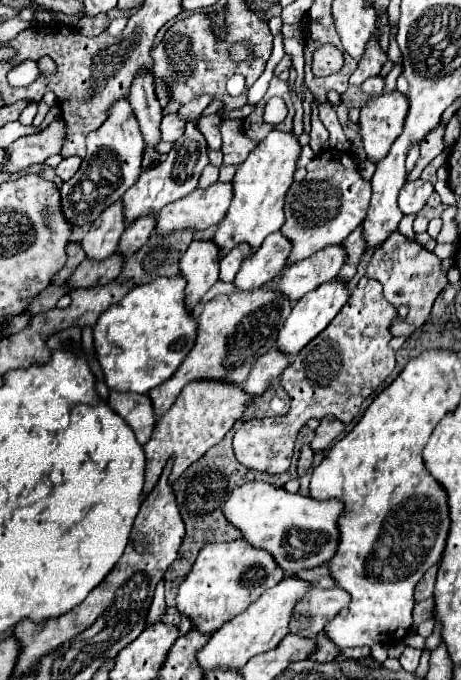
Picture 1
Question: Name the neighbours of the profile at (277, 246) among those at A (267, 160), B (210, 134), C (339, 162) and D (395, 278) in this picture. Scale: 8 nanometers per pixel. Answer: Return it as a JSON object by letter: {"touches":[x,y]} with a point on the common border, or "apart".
{"A":{"touches":[263,241]},"B":"apart","C":{"touches":[290,245]},"D":"apart"}

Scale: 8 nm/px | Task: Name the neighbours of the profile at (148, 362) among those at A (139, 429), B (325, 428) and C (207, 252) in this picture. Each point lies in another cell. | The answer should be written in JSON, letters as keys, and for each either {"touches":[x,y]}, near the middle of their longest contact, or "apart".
{"A":{"touches":[128,391]},"B":"apart","C":{"touches":[184,294]}}

